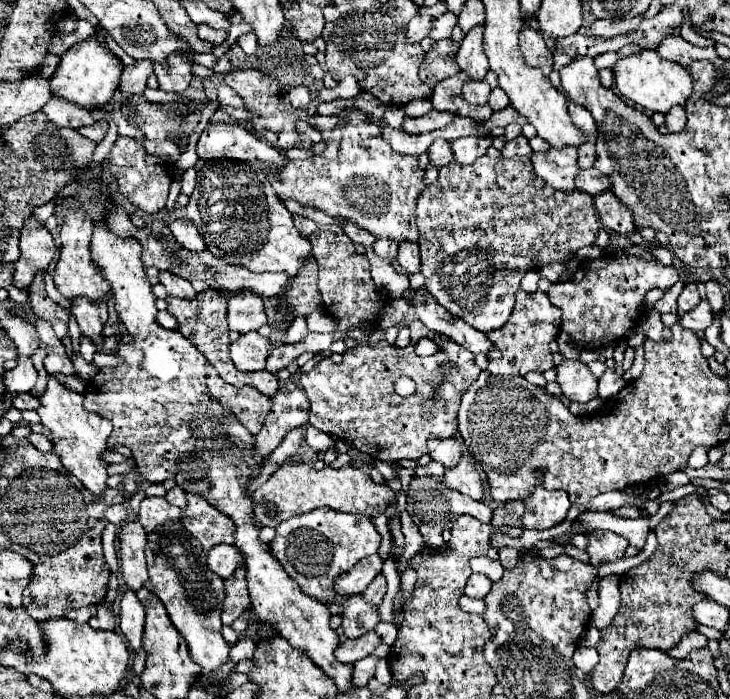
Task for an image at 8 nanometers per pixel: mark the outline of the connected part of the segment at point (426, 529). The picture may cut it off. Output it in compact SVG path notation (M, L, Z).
M412 479L410 489L408 489L408 513L412 515L414 523L420 527L420 533L424 537L426 547L434 547L440 549L444 547L444 539L442 539L442 531L444 527L458 515L472 515L482 523L490 523L492 521L492 507L488 507L484 501L474 501L466 495L460 495L452 489L446 489L444 483L438 483L434 479Z

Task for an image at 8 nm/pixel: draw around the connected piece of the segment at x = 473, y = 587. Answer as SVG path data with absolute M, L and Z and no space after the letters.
M472 573L470 577L468 577L468 583L466 583L466 589L464 589L464 593L468 595L468 597L474 597L474 599L484 599L486 595L488 595L488 591L490 591L490 579L486 577L486 575L478 575L478 573Z

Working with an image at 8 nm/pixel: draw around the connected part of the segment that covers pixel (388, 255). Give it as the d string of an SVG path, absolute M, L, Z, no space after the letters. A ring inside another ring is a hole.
M378 239L374 245L372 245L374 253L378 257L382 257L384 261L392 261L396 255L398 255L398 245L394 245L394 241L386 241L386 239Z

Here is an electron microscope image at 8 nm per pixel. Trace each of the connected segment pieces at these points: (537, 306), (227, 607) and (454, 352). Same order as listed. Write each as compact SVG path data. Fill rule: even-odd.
M518 291L510 321L502 329L496 329L494 333L488 335L494 349L490 349L486 371L490 375L526 375L530 371L546 371L554 367L550 341L556 339L558 331L560 331L560 309L550 303L546 293L536 291L532 295L526 295L524 291Z
M244 567L238 569L238 573L234 573L234 577L224 581L224 587L226 587L226 599L224 599L224 609L222 609L224 625L232 625L232 621L238 619L250 607L246 583L248 581L246 581Z
M410 321L408 329L412 331L412 343L404 349L390 345L386 339L374 347L356 345L344 353L342 363L336 365L330 359L322 359L310 373L302 373L300 385L310 399L310 425L342 441L350 441L352 447L376 461L388 463L418 459L428 451L426 443L434 437L456 437L460 399L480 375L474 353L426 329L422 321ZM420 337L434 339L438 353L432 357L416 357L414 345ZM402 375L416 383L416 391L410 397L398 397L394 391L394 381Z

